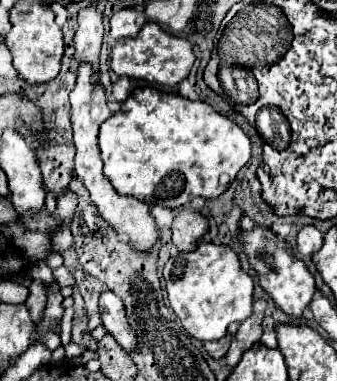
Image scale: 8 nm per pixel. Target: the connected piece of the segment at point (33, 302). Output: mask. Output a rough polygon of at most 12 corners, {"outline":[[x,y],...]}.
{"outline":[[31,282],[27,304],[33,322],[45,308],[49,288],[43,282]]}

